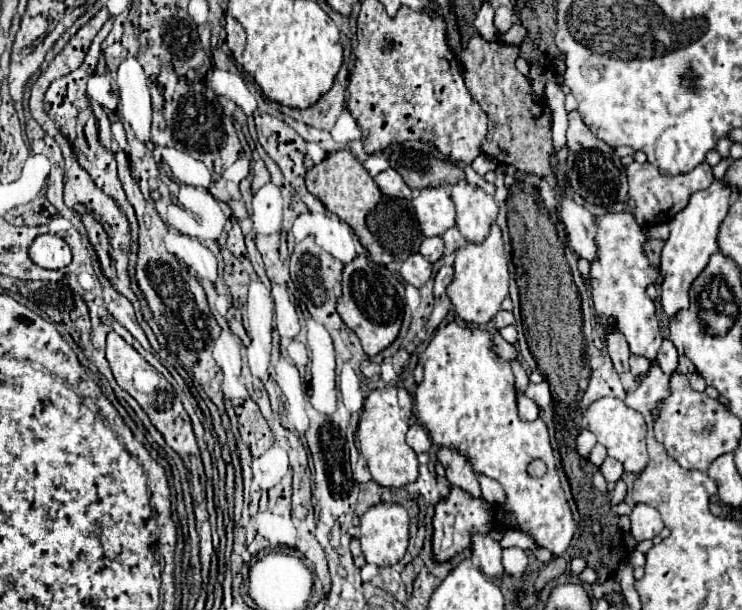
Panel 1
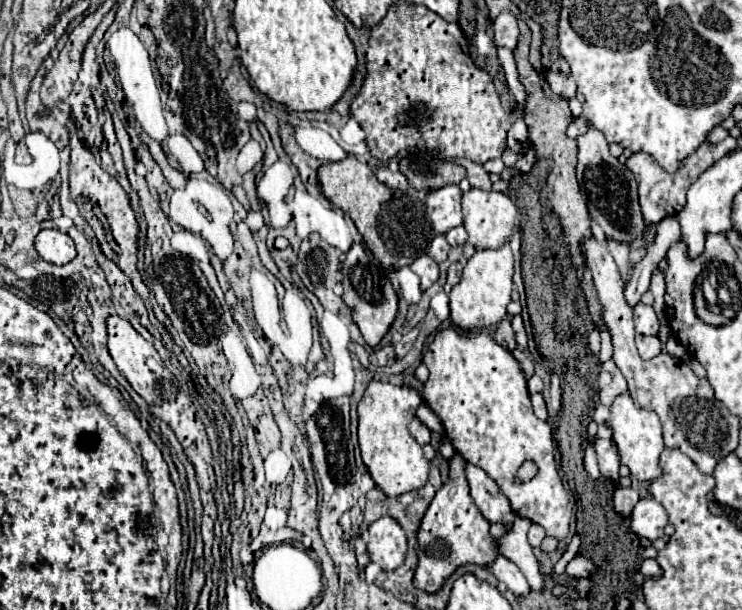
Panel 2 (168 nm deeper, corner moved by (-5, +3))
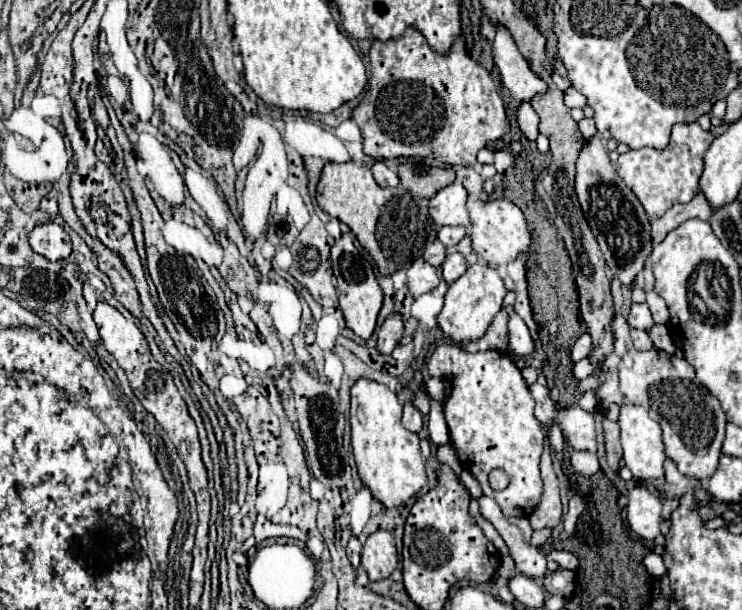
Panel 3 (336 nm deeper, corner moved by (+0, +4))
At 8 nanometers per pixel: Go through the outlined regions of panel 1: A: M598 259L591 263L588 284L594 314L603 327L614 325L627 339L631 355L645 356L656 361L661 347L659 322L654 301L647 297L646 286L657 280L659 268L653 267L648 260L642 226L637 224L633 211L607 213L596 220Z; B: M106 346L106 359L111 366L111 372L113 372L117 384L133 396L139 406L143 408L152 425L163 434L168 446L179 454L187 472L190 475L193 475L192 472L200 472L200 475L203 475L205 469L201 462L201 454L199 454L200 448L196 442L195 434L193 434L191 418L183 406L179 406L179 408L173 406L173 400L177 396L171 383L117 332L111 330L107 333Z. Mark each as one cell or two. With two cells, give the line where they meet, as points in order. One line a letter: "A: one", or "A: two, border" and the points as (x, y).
A: one
B: one

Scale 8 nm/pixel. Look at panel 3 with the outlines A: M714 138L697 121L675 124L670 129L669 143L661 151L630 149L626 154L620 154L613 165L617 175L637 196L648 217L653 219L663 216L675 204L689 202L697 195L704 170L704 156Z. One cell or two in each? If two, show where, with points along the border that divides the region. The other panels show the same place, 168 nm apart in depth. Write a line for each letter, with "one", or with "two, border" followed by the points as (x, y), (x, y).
A: one

